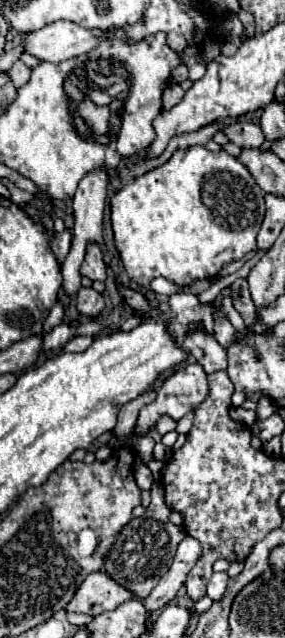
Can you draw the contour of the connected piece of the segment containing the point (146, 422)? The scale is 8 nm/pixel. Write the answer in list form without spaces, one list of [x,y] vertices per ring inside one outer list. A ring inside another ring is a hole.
[[[199,363],[175,369],[175,373],[169,375],[157,389],[155,401],[139,413],[135,433],[149,433],[149,429],[155,429],[155,421],[161,415],[169,415],[179,421],[185,413],[193,411],[207,397],[207,393],[207,373],[199,367]]]

